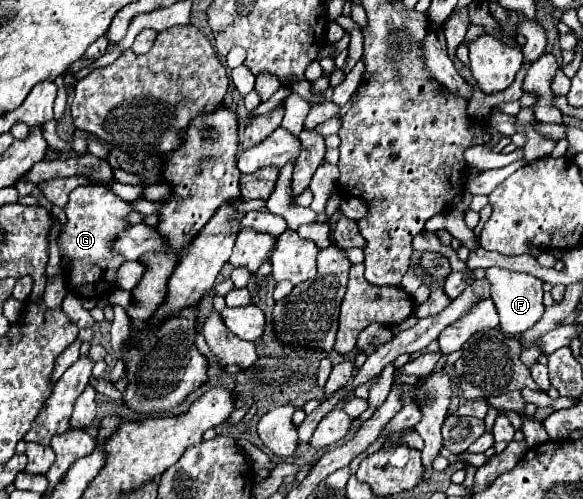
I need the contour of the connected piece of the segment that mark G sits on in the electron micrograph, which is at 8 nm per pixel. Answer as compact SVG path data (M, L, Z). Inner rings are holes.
M84 185L76 187L70 193L70 201L66 205L68 221L66 225L62 225L58 247L60 253L72 257L72 263L68 267L68 283L76 295L100 297L104 295L104 291L110 291L114 287L116 271L124 263L124 259L112 253L112 245L118 233L128 227L126 217L130 211L130 205L104 185Z

